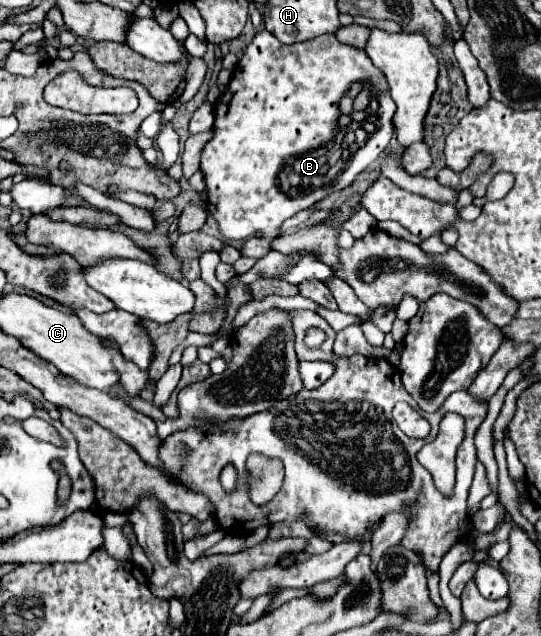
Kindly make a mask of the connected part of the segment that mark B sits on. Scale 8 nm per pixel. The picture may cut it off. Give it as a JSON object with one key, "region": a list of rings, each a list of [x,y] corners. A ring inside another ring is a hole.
{"region":[[[260,30],[256,32],[254,40],[246,46],[242,58],[238,60],[236,64],[236,70],[234,70],[234,76],[228,84],[228,90],[218,98],[218,102],[214,104],[214,126],[212,126],[212,138],[204,144],[202,148],[202,158],[200,158],[200,172],[204,174],[204,182],[206,182],[206,190],[208,190],[208,198],[206,198],[206,208],[208,212],[218,220],[218,226],[224,230],[224,238],[226,240],[245,240],[242,248],[241,255],[252,257],[255,259],[263,258],[270,250],[271,242],[277,237],[277,233],[282,226],[282,222],[290,216],[294,216],[296,212],[312,206],[314,202],[318,200],[324,200],[328,194],[332,192],[340,192],[344,190],[346,186],[350,186],[354,182],[354,178],[366,170],[372,162],[378,160],[380,154],[384,154],[384,150],[388,148],[390,144],[390,138],[394,134],[394,124],[392,124],[392,116],[396,112],[396,104],[394,100],[390,98],[390,88],[388,88],[388,82],[386,82],[386,76],[372,64],[372,60],[368,60],[368,54],[362,50],[362,48],[352,48],[348,44],[342,44],[334,38],[334,34],[322,34],[322,36],[316,36],[312,40],[306,40],[302,42],[300,46],[288,46],[288,44],[280,44],[280,40],[276,40],[276,36],[272,36],[268,30]],[[340,96],[346,96],[348,104],[354,102],[354,108],[366,108],[366,122],[368,122],[368,128],[366,128],[366,138],[364,144],[362,142],[354,142],[354,138],[358,138],[358,134],[354,132],[352,134],[352,140],[346,142],[348,146],[328,146],[336,140],[338,132],[342,130],[340,128]],[[256,232],[264,234],[262,238],[252,237]]]}

